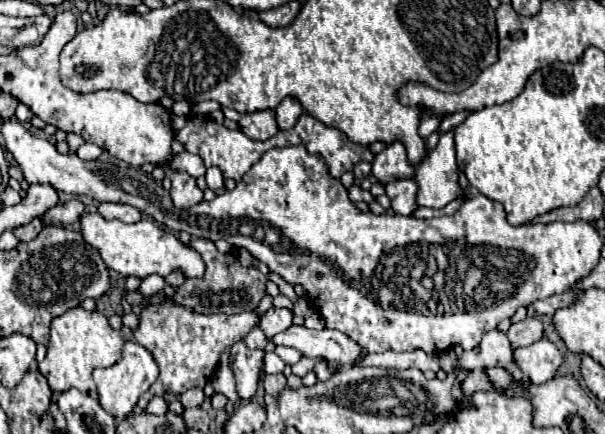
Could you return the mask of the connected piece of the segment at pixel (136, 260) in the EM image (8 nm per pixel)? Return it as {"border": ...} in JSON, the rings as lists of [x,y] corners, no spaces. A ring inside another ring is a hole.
{"border":[[[93,212],[93,214],[81,216],[79,232],[87,240],[87,244],[99,250],[107,268],[119,272],[121,276],[147,278],[151,274],[167,276],[173,270],[183,270],[187,278],[199,278],[205,272],[205,264],[193,248],[185,246],[179,238],[165,232],[161,226],[157,226],[155,222],[147,218],[135,224],[125,224],[121,220],[105,220],[99,212]]]}

